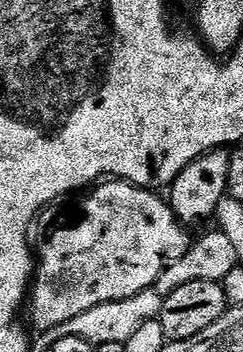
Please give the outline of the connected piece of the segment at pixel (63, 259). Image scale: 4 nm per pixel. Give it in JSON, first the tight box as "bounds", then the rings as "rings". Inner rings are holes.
{"bounds":[29,181,193,332],"rings":[[[103,181],[98,185],[90,188],[86,193],[80,194],[74,200],[75,207],[71,201],[60,201],[47,208],[37,219],[37,231],[39,227],[39,243],[37,239],[37,266],[35,269],[35,277],[29,292],[29,311],[31,307],[31,323],[32,328],[39,327],[40,332],[45,332],[50,327],[57,325],[65,325],[65,321],[73,321],[73,317],[81,317],[81,313],[89,313],[89,309],[93,309],[97,305],[105,305],[109,301],[125,301],[129,297],[133,297],[142,291],[150,291],[154,288],[155,282],[161,277],[161,273],[165,273],[165,269],[169,269],[169,265],[177,265],[177,261],[181,261],[181,257],[185,257],[185,253],[189,253],[193,242],[193,235],[190,235],[188,228],[173,213],[170,202],[166,198],[163,199],[162,194],[156,193],[154,190],[145,187],[134,187],[133,184],[126,181]]]}

